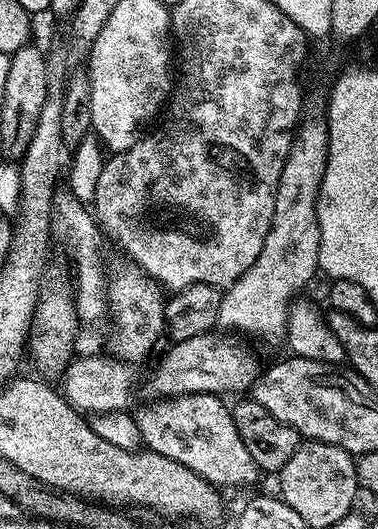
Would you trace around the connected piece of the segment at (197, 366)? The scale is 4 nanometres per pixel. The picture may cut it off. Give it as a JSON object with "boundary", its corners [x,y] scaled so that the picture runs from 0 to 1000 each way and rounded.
{"boundary":[[[566,628],[534,629],[532,633],[511,633],[511,641],[489,641],[487,645],[466,645],[450,656],[452,662],[444,664],[442,669],[434,671],[431,677],[421,682],[421,701],[415,705],[415,713],[421,716],[421,728],[429,737],[423,741],[434,749],[481,749],[487,743],[563,743],[571,747],[603,747],[601,743],[632,743],[622,747],[643,747],[643,743],[667,733],[672,730],[675,718],[685,715],[690,703],[690,688],[685,690],[685,682],[675,677],[675,667],[661,660],[659,654],[651,652],[643,645],[630,645],[630,635],[622,633],[590,633],[601,637],[569,637],[571,631]]]}

